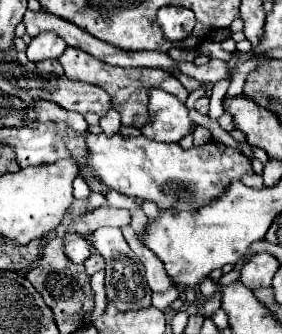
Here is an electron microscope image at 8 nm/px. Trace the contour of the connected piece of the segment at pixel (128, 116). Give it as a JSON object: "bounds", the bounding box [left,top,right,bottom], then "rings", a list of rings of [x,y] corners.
{"bounds":[60,47,188,127],"rings":[[[68,47],[62,55],[60,55],[60,65],[64,67],[64,73],[68,79],[72,81],[82,81],[82,83],[92,83],[102,87],[110,97],[112,97],[112,107],[122,115],[122,125],[134,125],[134,127],[144,127],[150,119],[148,115],[148,91],[152,87],[160,87],[172,95],[176,95],[182,103],[186,103],[188,99],[188,91],[182,87],[182,83],[164,71],[158,69],[114,69],[108,63],[102,63],[100,59],[94,59],[92,55],[88,55],[82,49],[74,49]]]}

